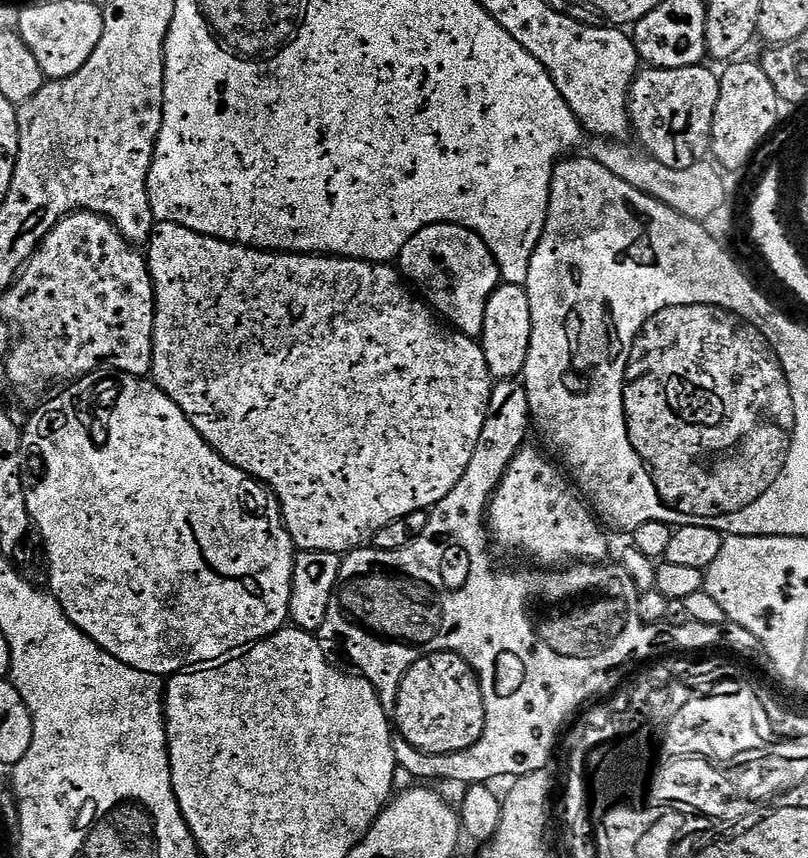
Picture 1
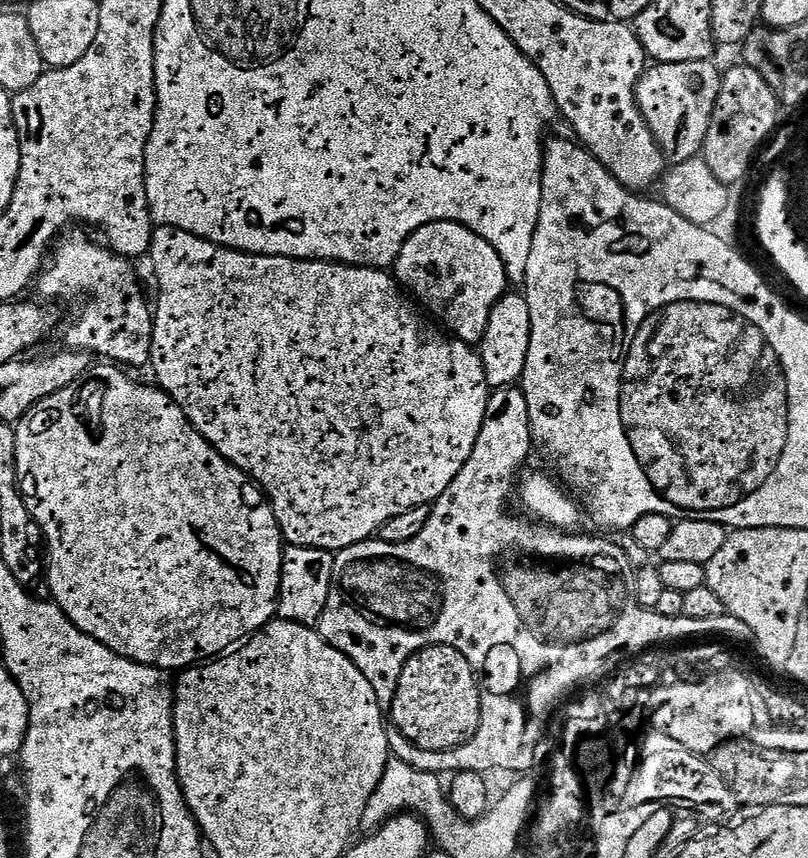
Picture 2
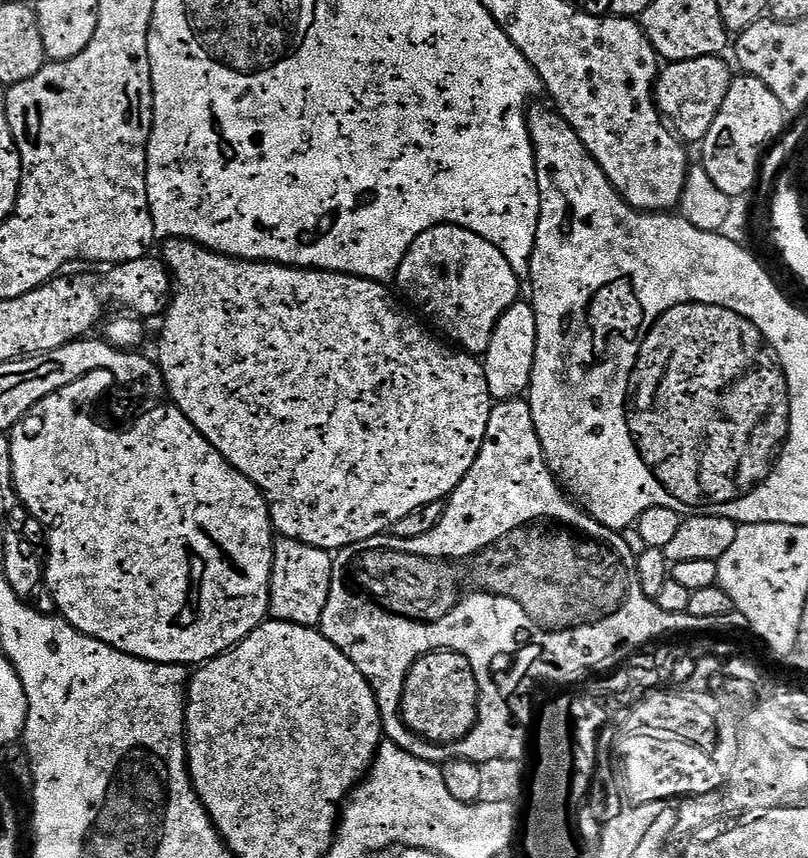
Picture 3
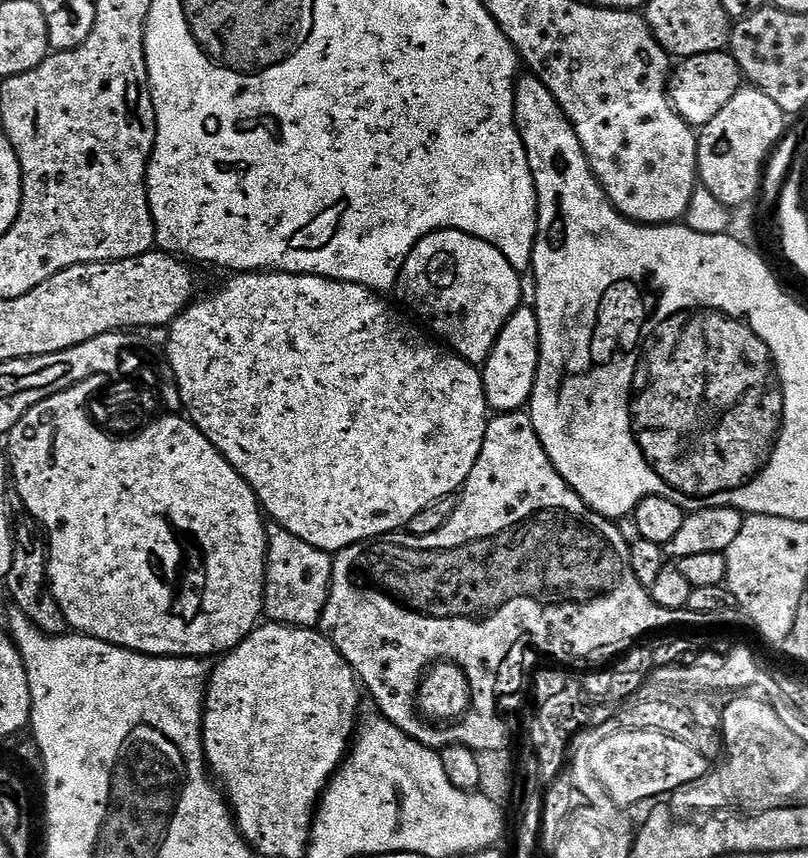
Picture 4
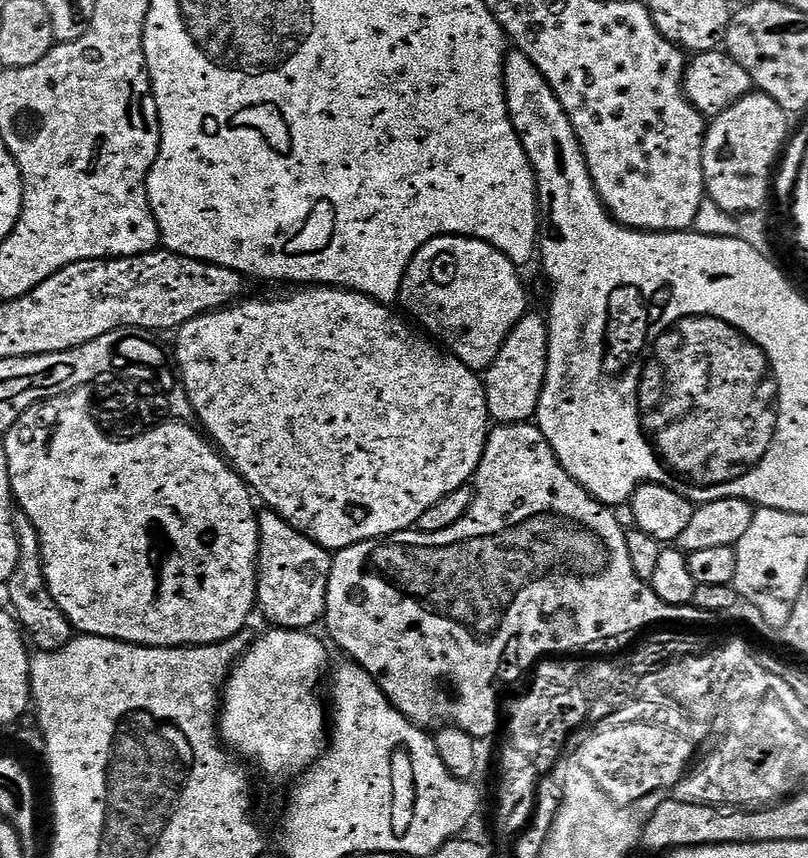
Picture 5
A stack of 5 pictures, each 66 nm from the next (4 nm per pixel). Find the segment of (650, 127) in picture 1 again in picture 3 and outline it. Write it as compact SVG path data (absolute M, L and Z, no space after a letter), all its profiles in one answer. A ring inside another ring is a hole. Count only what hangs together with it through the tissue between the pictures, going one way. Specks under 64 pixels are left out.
M720 56L677 60L660 69L654 89L656 107L681 141L699 145L710 130L733 79L734 72Z

